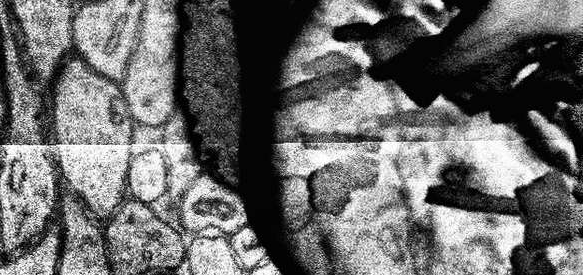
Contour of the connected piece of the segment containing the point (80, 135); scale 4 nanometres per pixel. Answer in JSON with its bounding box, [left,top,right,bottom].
[49,59,133,219]

